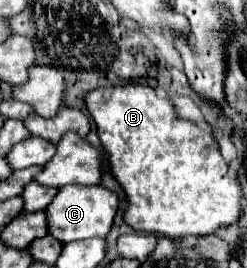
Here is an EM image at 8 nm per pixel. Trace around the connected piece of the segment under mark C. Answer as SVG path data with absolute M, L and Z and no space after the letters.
M63 186L55 194L53 202L45 208L47 230L59 242L87 240L87 238L105 238L111 230L115 212L117 212L117 194L103 186Z

